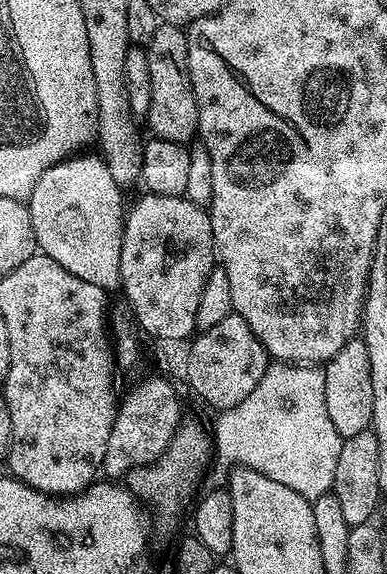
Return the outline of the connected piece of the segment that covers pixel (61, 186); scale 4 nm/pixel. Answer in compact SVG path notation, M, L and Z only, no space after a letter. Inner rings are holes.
M74 153L61 159L36 181L36 189L32 189L28 200L32 229L41 254L80 277L80 281L88 281L110 293L122 282L123 188L112 177L101 154L84 154Z

